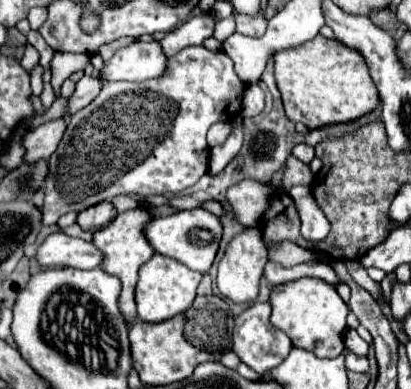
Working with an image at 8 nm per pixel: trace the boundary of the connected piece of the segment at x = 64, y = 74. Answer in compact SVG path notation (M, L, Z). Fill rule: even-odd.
M55 52L53 59L51 59L51 71L53 71L51 85L53 85L53 89L55 89L57 95L59 95L61 83L63 83L71 73L85 69L87 61L89 61L89 57L85 54Z

